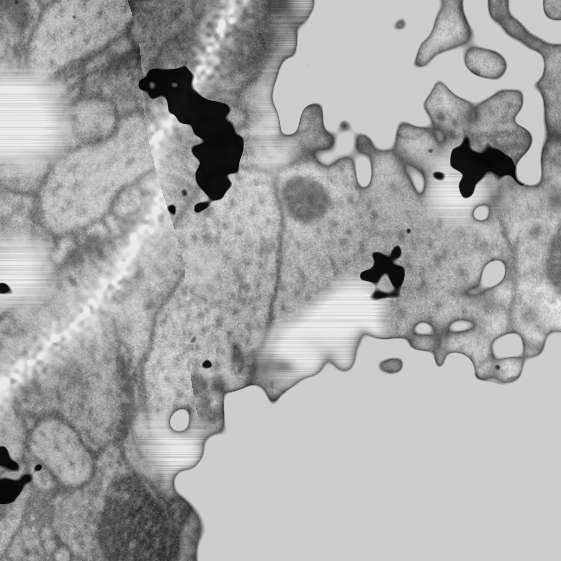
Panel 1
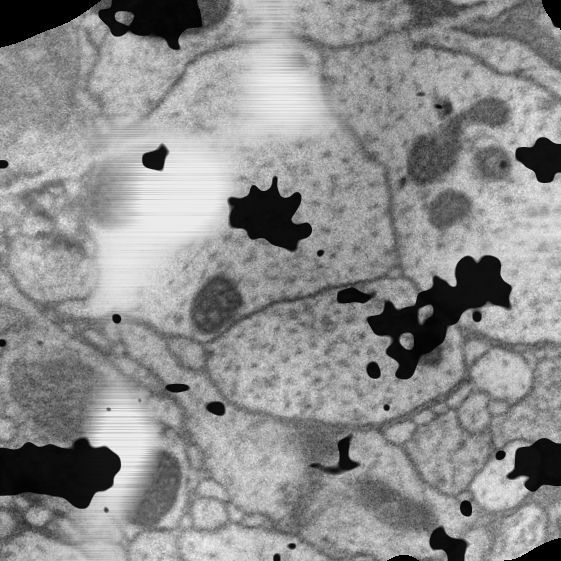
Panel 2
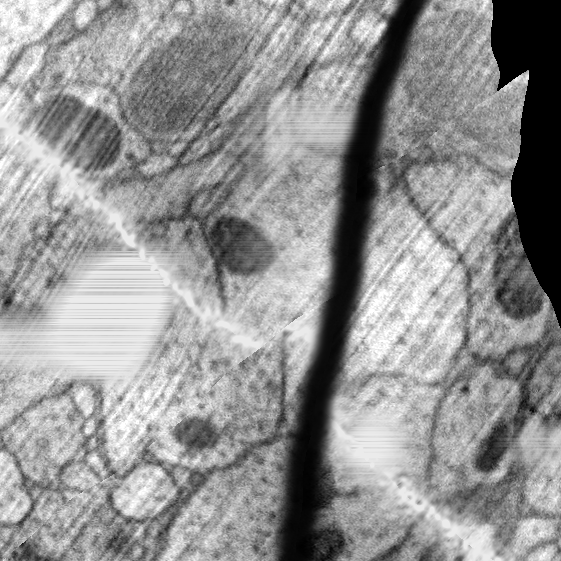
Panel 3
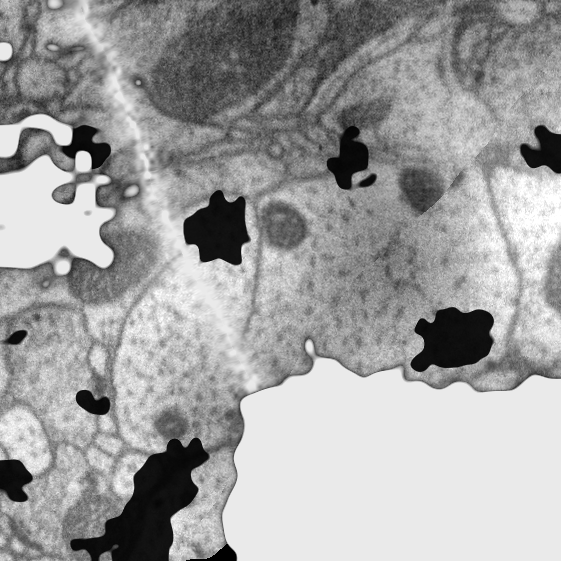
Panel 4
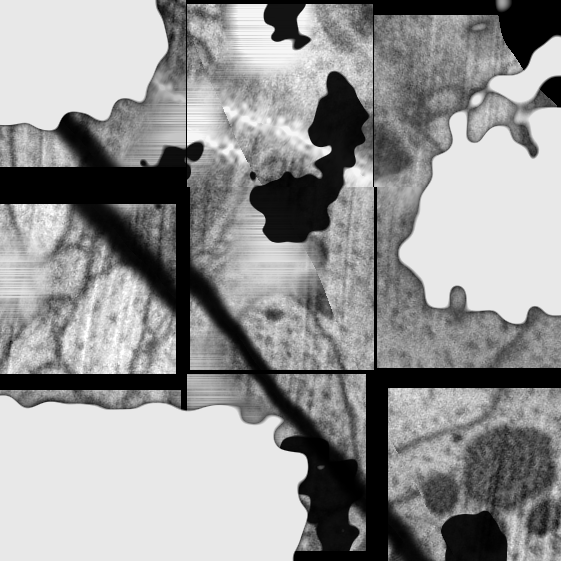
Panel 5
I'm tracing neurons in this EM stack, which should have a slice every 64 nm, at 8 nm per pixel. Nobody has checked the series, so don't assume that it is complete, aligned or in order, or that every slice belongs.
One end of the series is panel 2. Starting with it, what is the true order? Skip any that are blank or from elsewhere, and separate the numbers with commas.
2, 3, 5, 4, 1

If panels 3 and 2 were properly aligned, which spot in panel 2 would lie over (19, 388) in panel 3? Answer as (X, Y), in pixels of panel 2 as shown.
(405, 494)

